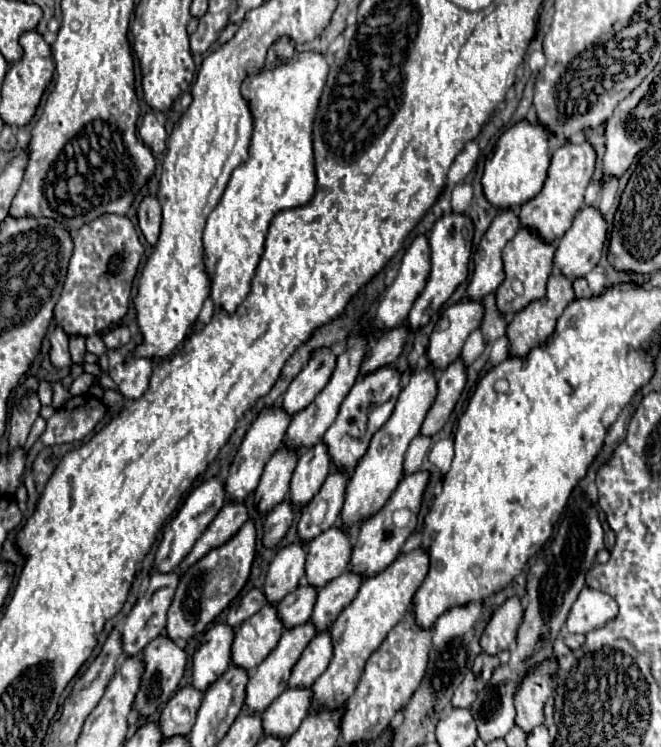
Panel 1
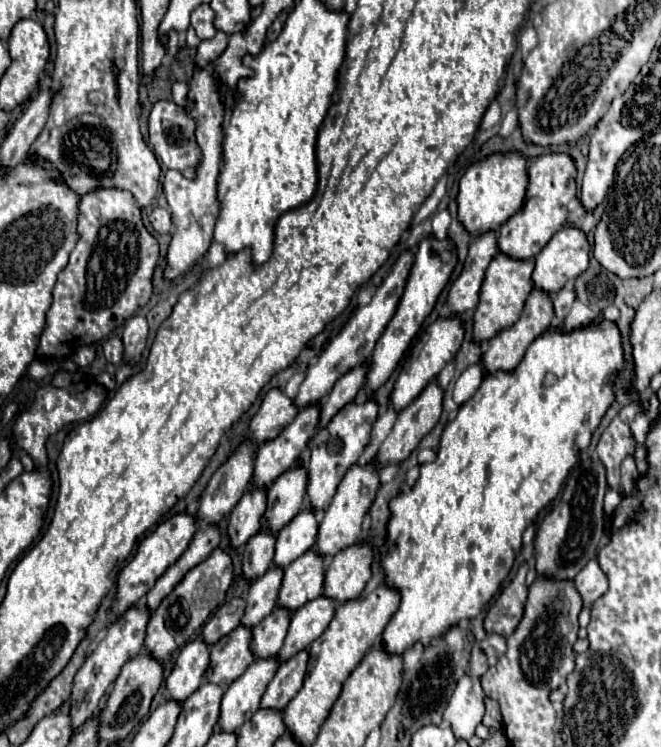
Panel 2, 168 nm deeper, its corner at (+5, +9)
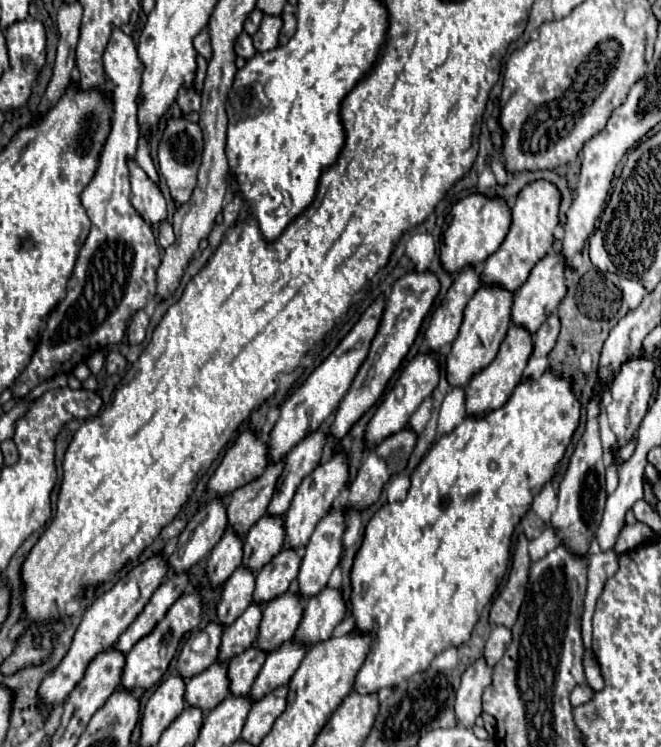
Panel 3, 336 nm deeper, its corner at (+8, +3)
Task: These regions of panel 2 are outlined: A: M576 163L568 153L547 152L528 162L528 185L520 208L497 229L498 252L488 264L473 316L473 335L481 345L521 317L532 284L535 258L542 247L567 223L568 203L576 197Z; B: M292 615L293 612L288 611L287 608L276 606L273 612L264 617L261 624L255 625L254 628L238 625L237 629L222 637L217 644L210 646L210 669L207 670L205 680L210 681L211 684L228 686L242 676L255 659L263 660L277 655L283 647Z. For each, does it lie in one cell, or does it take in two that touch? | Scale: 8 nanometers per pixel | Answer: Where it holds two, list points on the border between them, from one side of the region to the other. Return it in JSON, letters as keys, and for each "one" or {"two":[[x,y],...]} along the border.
{"A":{"two":[[499,250],[514,258],[534,258]]},"B":{"two":[[252,628],[250,649],[256,658]]}}

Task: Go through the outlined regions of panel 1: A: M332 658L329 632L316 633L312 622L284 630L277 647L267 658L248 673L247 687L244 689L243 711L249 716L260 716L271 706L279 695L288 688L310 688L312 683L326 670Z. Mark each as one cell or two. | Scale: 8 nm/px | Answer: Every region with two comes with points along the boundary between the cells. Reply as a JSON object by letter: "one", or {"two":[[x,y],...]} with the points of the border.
{"A":{"two":[[316,633],[292,666],[290,675],[287,678],[288,686]]}}

